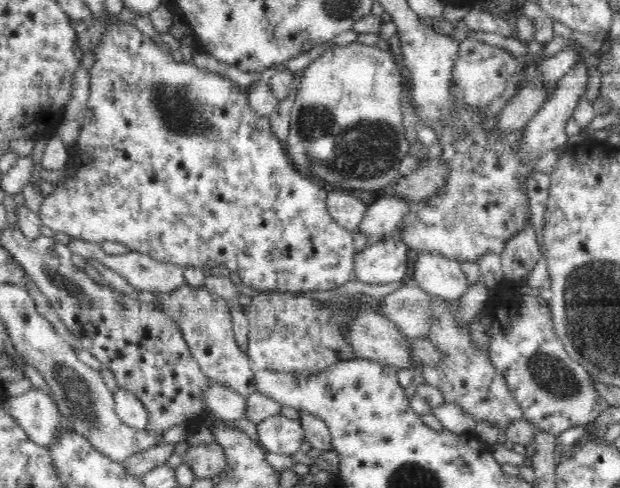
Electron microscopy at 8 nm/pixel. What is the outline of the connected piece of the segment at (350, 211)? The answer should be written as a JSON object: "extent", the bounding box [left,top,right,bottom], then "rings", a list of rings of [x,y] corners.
{"extent":[326,192,367,233],"rings":[[[338,192],[328,194],[326,207],[334,220],[351,233],[361,223],[367,210],[367,205],[360,199],[347,193],[340,194]]]}

